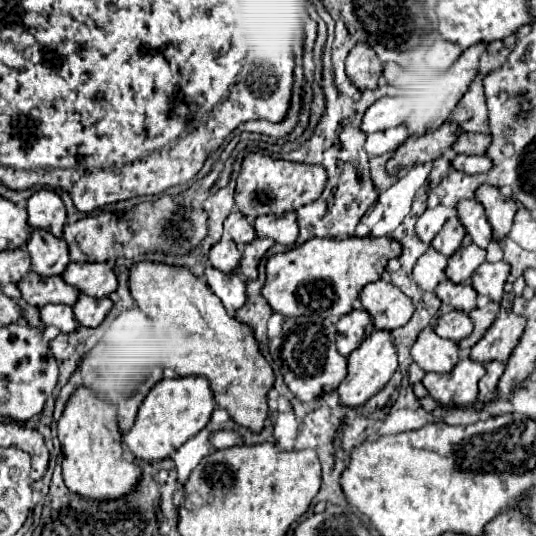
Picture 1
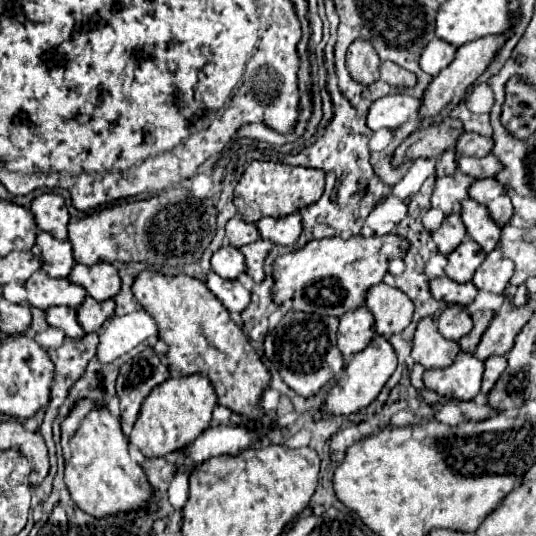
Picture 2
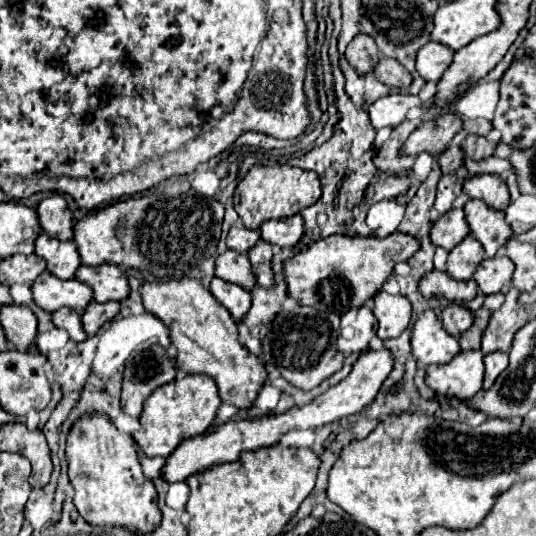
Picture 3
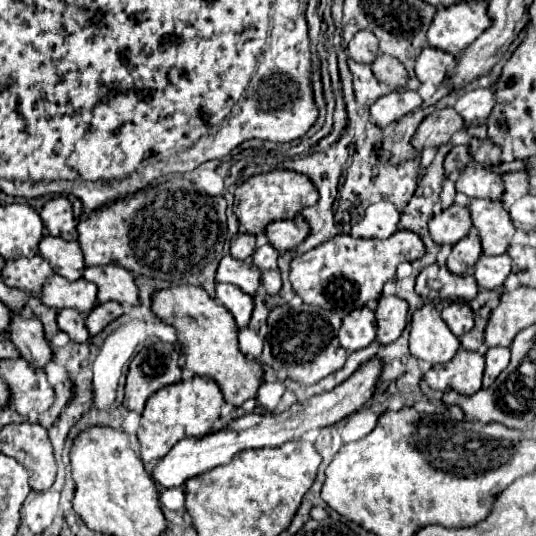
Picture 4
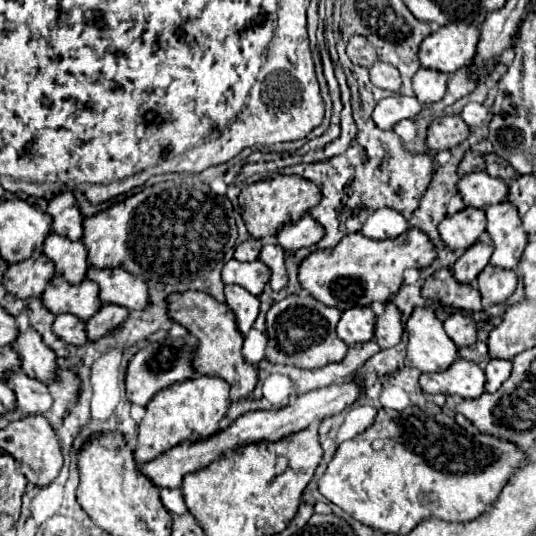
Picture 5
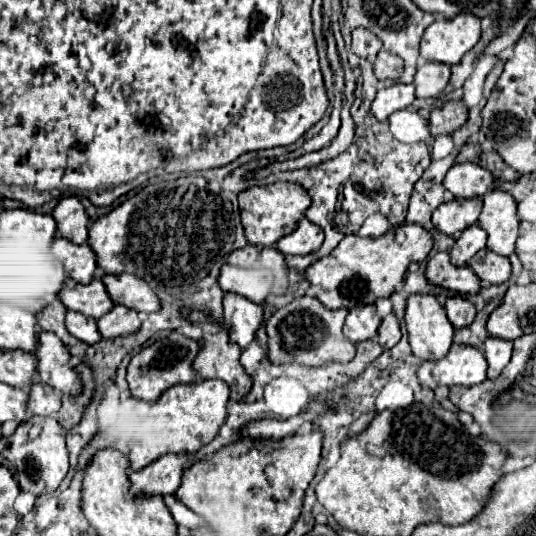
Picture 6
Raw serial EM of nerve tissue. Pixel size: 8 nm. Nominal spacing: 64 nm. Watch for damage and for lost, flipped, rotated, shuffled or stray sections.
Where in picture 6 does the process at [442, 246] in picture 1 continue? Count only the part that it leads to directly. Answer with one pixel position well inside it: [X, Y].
[451, 218]

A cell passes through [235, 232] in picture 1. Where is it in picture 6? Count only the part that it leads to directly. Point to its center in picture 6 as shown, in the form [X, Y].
[246, 258]

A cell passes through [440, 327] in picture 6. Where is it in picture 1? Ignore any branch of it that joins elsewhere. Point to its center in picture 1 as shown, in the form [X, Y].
[435, 355]

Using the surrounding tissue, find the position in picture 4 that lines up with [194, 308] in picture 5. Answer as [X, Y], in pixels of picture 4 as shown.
[189, 310]

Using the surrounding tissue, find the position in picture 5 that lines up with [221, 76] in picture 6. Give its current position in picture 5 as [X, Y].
[225, 72]

